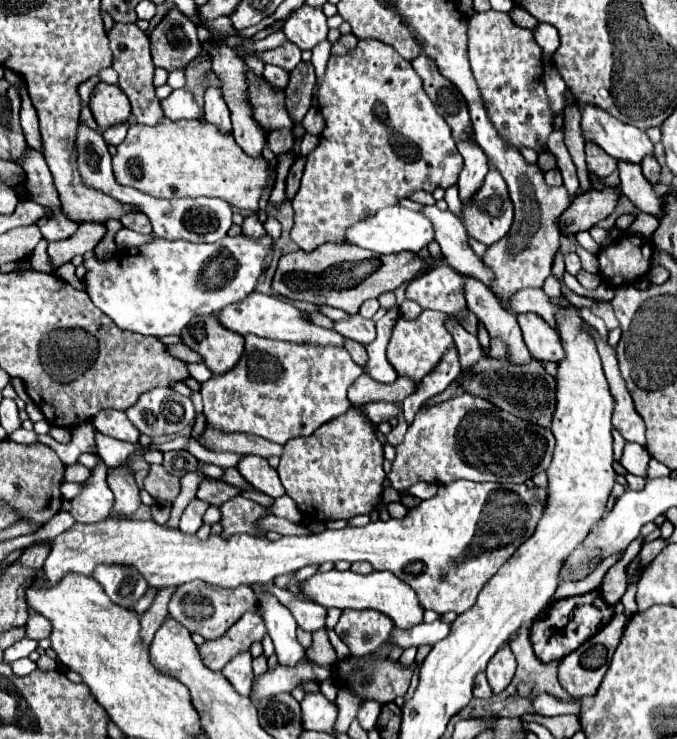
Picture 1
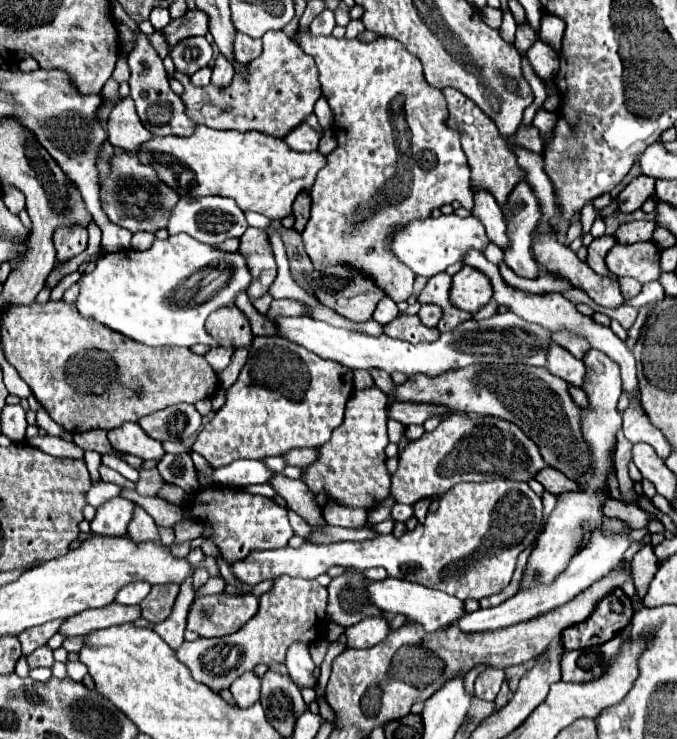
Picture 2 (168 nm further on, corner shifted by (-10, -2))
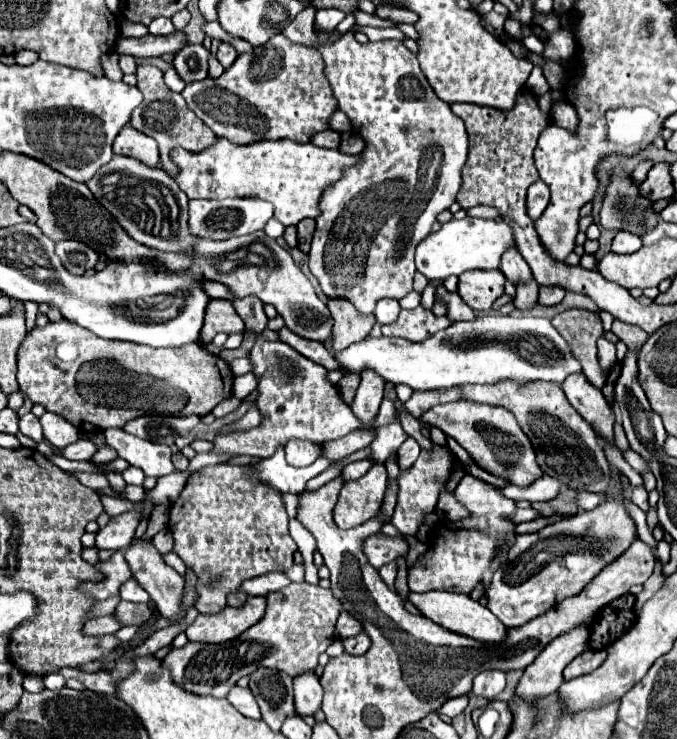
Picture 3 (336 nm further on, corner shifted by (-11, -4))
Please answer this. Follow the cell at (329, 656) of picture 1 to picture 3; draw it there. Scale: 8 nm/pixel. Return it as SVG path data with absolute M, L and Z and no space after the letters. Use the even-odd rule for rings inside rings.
M341 612L339 620L337 620L337 628L335 628L335 636L337 638L351 638L353 634L359 634L363 628L359 624L359 620L355 620L353 616L349 616L347 612Z

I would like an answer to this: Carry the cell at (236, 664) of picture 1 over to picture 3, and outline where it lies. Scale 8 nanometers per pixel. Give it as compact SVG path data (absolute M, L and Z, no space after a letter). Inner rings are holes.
M233 686L227 694L227 700L247 718L261 718L259 706L255 702L255 696L251 694L249 688L241 688L241 686Z

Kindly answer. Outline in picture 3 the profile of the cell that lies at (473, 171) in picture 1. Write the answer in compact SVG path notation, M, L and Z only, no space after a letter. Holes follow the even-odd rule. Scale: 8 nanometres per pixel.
M509 246L509 248L503 252L499 270L501 270L513 284L517 284L517 282L527 282L527 280L533 278L533 274L531 274L527 262L523 260L521 252L519 252L517 248L513 248L513 246Z

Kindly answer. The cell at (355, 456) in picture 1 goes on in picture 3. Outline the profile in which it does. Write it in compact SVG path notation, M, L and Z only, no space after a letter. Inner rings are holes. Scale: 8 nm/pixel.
M361 372L361 384L351 402L351 412L361 422L359 430L373 430L371 424L375 422L379 404L383 400L383 386L385 380L381 376L375 376L375 372Z

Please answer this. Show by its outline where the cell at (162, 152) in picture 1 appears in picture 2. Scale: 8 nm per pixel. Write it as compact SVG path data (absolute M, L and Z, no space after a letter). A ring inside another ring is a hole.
M196 126L196 132L188 138L166 136L146 142L140 152L140 162L154 164L158 178L172 186L180 196L230 196L238 202L244 212L258 212L270 220L282 220L292 214L292 204L300 192L310 194L316 172L326 166L326 156L318 150L314 152L296 152L286 146L282 138L262 134L262 132L234 132L234 130L212 130L208 126Z

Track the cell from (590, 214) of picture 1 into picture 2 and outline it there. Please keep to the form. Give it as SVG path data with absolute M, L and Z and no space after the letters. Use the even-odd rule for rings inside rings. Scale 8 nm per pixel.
M638 176L634 178L620 194L618 194L618 210L622 212L634 212L638 210L648 198L654 194L656 180L650 176Z

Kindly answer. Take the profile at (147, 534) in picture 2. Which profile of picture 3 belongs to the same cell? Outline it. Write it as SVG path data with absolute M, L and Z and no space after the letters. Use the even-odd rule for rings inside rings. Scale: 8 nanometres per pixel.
M135 538L131 542L131 546L125 550L125 560L131 564L131 572L133 572L133 578L143 584L143 588L149 592L151 600L157 604L161 616L165 618L171 618L173 624L177 624L185 612L179 608L179 602L181 602L181 596L183 596L183 576L177 574L171 566L165 564L163 560L163 554L153 546L151 540L143 540L143 538Z

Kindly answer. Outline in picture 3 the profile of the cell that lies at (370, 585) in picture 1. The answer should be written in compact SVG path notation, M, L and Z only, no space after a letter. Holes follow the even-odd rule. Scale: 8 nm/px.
M409 592L407 594L407 600L423 614L427 616L429 620L433 620L435 624L451 630L451 632L461 632L469 638L479 638L483 642L501 642L503 636L505 636L505 624L495 618L493 612L489 612L487 606L471 600L469 596L463 596L463 594L453 594L453 592L423 592L423 594L417 594L417 592Z

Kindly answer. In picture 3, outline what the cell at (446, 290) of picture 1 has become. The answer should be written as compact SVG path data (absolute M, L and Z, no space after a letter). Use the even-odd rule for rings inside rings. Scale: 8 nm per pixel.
M471 270L459 276L457 292L473 310L489 310L503 294L505 276L499 270Z

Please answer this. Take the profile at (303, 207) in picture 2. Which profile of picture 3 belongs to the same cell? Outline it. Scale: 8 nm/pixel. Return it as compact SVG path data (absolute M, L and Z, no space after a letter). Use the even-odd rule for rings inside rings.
M305 218L305 220L301 220L301 222L297 224L297 238L299 238L299 248L301 248L303 252L309 252L313 230L315 230L315 220L313 220L313 218Z

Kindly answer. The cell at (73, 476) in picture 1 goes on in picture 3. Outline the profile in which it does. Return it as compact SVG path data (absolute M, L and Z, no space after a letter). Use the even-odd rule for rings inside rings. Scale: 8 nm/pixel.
M77 440L77 442L69 444L67 448L63 448L61 456L67 460L89 460L95 452L97 452L95 444L91 444L89 440Z

